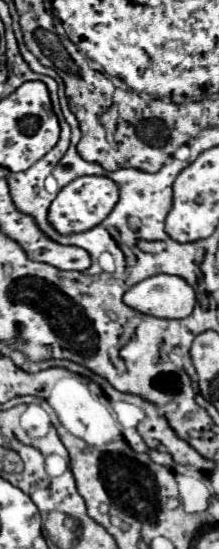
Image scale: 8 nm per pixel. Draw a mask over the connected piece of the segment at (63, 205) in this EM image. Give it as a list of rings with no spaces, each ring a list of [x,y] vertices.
[[[105,175],[77,177],[67,187],[63,187],[59,191],[59,195],[55,197],[55,201],[51,203],[49,221],[63,235],[87,231],[87,229],[99,225],[111,213],[111,209],[117,205],[117,201],[119,201],[119,187],[113,179],[109,179]]]

